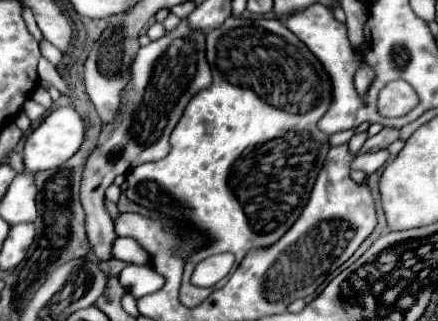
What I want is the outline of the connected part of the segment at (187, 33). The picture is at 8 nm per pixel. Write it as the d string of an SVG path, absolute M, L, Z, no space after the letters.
M187 19L169 31L165 37L141 47L133 65L131 81L123 89L123 105L119 117L103 123L97 147L87 159L81 181L81 205L85 209L85 229L89 243L99 259L111 259L111 245L115 241L115 227L105 207L105 189L117 175L125 175L135 165L159 161L169 153L169 135L183 115L183 109L195 93L211 85L211 69L205 59L205 33L191 29Z

